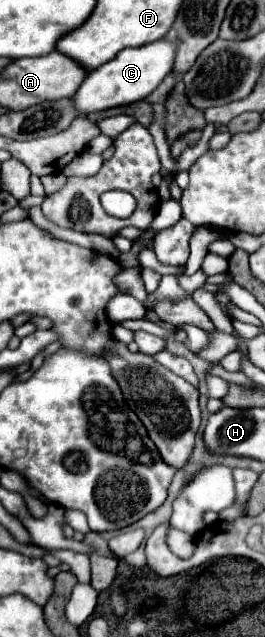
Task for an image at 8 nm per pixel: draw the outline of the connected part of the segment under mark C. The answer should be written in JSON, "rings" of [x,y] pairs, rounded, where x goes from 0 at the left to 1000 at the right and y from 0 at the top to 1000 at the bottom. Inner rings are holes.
{"rings":[[[626,61],[558,68],[513,77],[453,80],[423,96],[377,102],[317,124],[317,130],[279,149],[287,171],[332,181],[347,174],[392,174],[392,171],[491,165],[506,159],[551,155],[611,130],[611,124],[649,111],[657,89],[664,89],[664,71]]]}

